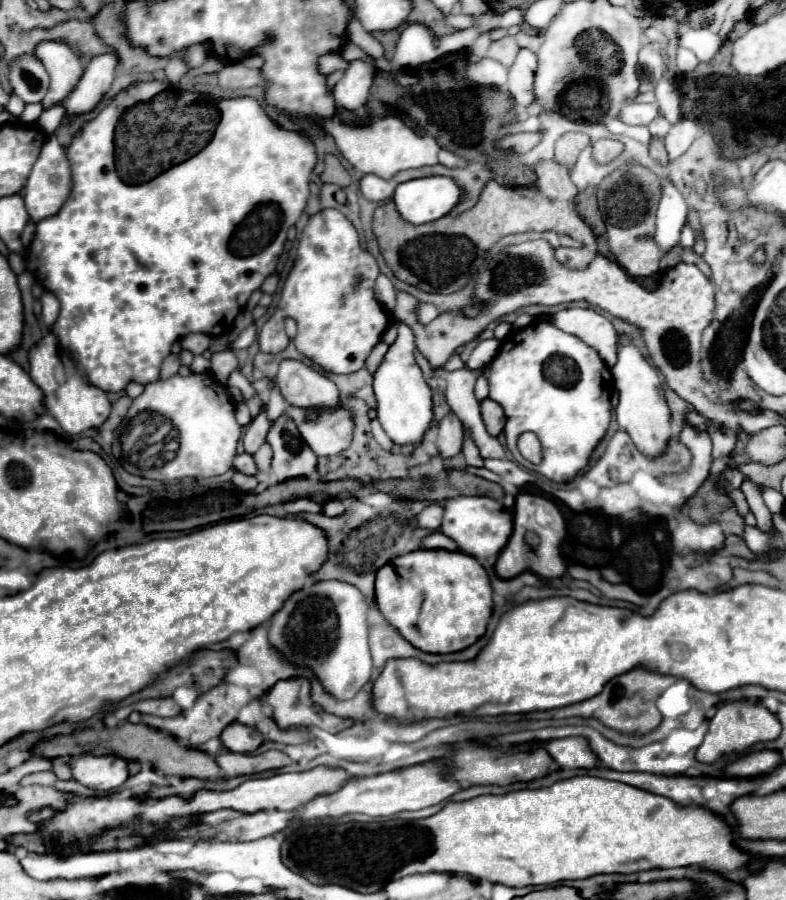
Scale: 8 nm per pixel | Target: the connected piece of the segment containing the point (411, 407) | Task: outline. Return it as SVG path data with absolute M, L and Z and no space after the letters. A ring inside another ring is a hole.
M397 324L399 334L395 342L385 352L379 368L373 374L373 392L377 398L377 420L395 444L419 444L429 422L431 412L431 390L423 378L419 364L415 362L415 342L413 332L407 324Z

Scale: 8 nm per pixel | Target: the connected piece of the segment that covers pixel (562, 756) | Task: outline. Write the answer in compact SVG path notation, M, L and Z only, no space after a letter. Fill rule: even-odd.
M583 736L549 740L543 746L561 768L595 768L599 764L599 758L589 746L589 740Z

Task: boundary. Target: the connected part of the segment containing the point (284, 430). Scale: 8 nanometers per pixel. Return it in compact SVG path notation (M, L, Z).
M281 414L273 422L267 434L267 444L273 450L271 472L277 478L277 482L297 478L297 476L309 478L317 466L317 456L299 436L295 422L287 414Z

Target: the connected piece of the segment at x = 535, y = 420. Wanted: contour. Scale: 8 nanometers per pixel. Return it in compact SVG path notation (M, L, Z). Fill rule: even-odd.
M535 322L527 328L519 328L507 334L501 342L499 354L493 358L489 368L489 398L503 406L507 424L505 424L505 438L507 448L511 450L515 462L525 466L527 470L539 472L553 482L569 482L575 474L587 464L593 448L605 436L605 430L611 420L611 390L613 378L609 366L599 358L599 354L587 346L581 338L559 330L551 322ZM525 432L533 432L541 446L543 446L543 462L531 464L527 462L521 452L517 450L517 438Z

